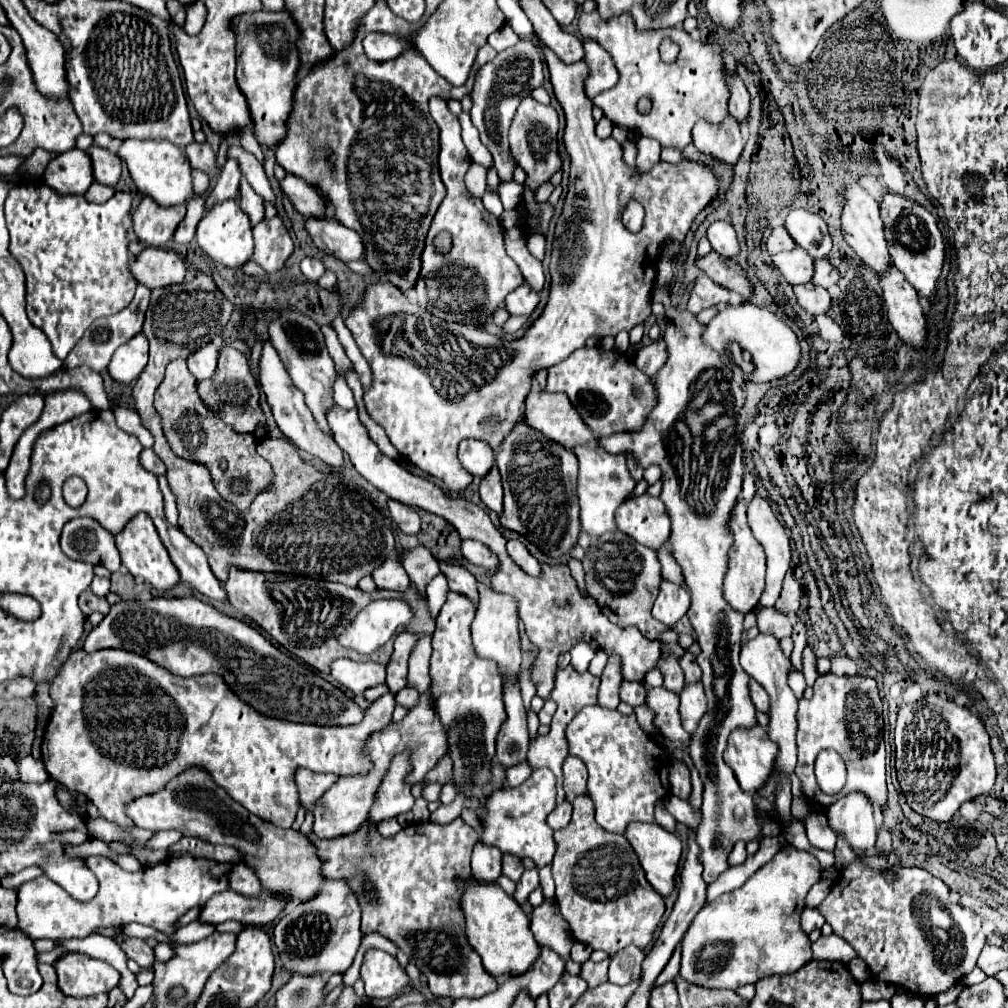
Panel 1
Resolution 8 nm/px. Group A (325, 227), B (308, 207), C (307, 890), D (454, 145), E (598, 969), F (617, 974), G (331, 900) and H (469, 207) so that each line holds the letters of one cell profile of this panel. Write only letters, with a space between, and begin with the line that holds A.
A
B
C
D H
E
F
G

